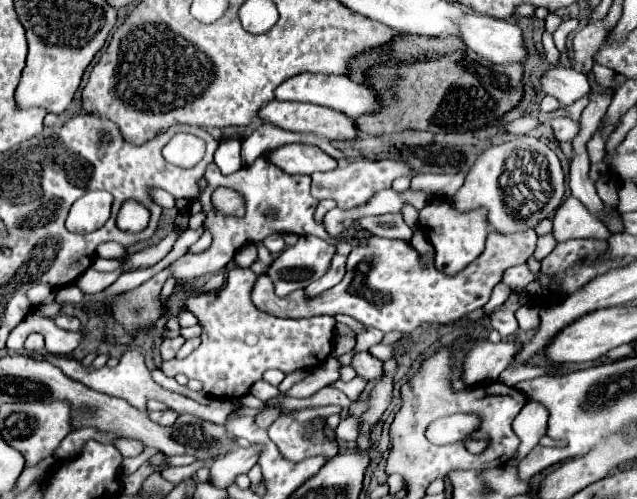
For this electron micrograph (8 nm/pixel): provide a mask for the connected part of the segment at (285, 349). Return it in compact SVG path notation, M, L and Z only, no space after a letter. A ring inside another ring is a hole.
M236 267L229 272L228 281L220 293L206 293L188 299L186 309L192 311L202 325L202 343L186 359L164 361L160 369L168 377L184 373L188 379L198 379L208 397L238 399L246 395L268 369L280 369L284 373L312 369L330 355L336 333L334 317L314 315L304 319L280 319L262 313L254 309L254 303L250 301L254 281L256 275L252 269Z

